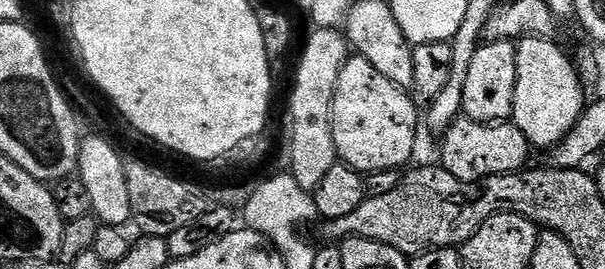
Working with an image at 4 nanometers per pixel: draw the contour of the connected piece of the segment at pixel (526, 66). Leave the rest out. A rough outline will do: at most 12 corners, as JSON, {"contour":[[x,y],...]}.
{"contour":[[550,37],[517,44],[513,126],[553,149],[586,110]]}

